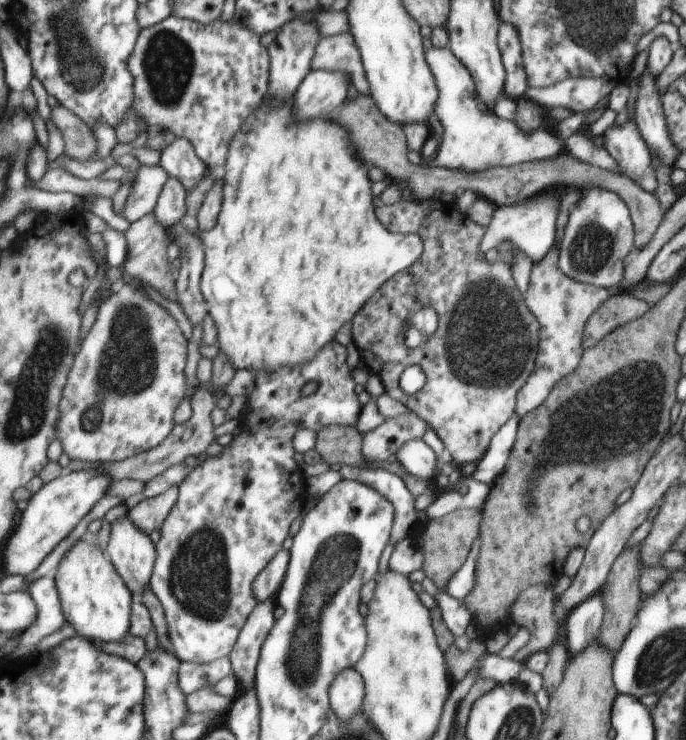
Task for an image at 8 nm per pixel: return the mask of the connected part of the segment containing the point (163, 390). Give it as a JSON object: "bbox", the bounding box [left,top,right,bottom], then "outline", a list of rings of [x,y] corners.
{"bbox":[57,281,189,463],"outline":[[[133,281],[123,285],[121,290],[114,292],[106,300],[106,303],[103,303],[98,308],[97,320],[82,340],[68,384],[64,388],[64,397],[60,402],[57,439],[61,442],[63,451],[70,459],[85,461],[86,463],[124,461],[128,458],[136,457],[139,453],[145,453],[148,450],[157,448],[173,432],[173,428],[175,428],[175,408],[179,408],[179,404],[183,402],[185,392],[187,392],[187,380],[185,380],[183,370],[187,366],[189,342],[183,336],[179,326],[178,320],[164,306],[161,306],[161,303],[158,303],[146,293],[146,286],[142,285],[141,281],[138,283]]]}

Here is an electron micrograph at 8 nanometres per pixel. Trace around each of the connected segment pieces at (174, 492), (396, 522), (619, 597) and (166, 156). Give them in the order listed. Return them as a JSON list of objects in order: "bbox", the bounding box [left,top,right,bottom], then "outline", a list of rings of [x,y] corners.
[{"bbox":[128,486,180,535],"outline":[[[172,486],[159,495],[145,498],[134,508],[128,510],[128,514],[138,527],[149,535],[153,530],[161,531],[179,497],[180,487]]]},{"bbox":[336,465,429,546],"outline":[[[340,465],[336,470],[341,479],[351,479],[364,484],[391,503],[393,516],[389,539],[394,546],[398,540],[407,536],[407,531],[429,520],[424,510],[415,509],[413,495],[407,491],[401,479],[396,475],[382,469],[358,469],[348,465]]]},{"bbox":[596,546,641,657],"outline":[[[639,546],[622,550],[620,556],[616,558],[615,564],[611,566],[611,572],[608,573],[607,580],[601,588],[603,614],[596,643],[601,649],[612,653],[613,657],[632,627],[637,612],[637,600],[641,596],[638,587],[638,576],[640,575],[638,562],[641,561],[641,558],[638,552]]]},{"bbox":[159,137,207,191],"outline":[[[177,137],[160,151],[159,164],[170,177],[178,178],[187,191],[202,181],[207,169],[192,142],[183,137]]]}]

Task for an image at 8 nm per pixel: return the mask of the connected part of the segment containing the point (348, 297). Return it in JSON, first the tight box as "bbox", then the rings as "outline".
{"bbox":[199,97,423,372],"outline":[[[285,97],[274,103],[266,103],[265,98],[249,113],[244,124],[228,144],[228,154],[223,164],[221,176],[221,204],[216,216],[215,226],[211,230],[199,232],[204,240],[205,268],[202,276],[202,293],[205,297],[207,314],[215,323],[217,329],[217,347],[229,359],[235,370],[243,368],[254,372],[257,369],[279,368],[279,366],[293,366],[305,361],[318,352],[323,344],[333,340],[339,326],[356,316],[355,312],[365,304],[365,301],[374,290],[377,290],[390,276],[411,266],[423,252],[421,239],[415,233],[401,235],[388,231],[379,224],[378,218],[373,214],[371,204],[371,182],[367,178],[365,164],[355,156],[351,146],[349,134],[337,126],[335,122],[317,118],[307,122],[297,122],[292,114],[294,98]]]}

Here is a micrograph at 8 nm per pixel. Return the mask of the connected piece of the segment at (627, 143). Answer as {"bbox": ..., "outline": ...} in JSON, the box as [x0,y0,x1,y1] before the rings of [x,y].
{"bbox":[600,119,649,176],"outline":[[[627,119],[623,124],[613,123],[600,136],[607,154],[629,176],[641,176],[649,166],[648,146],[632,120]]]}

